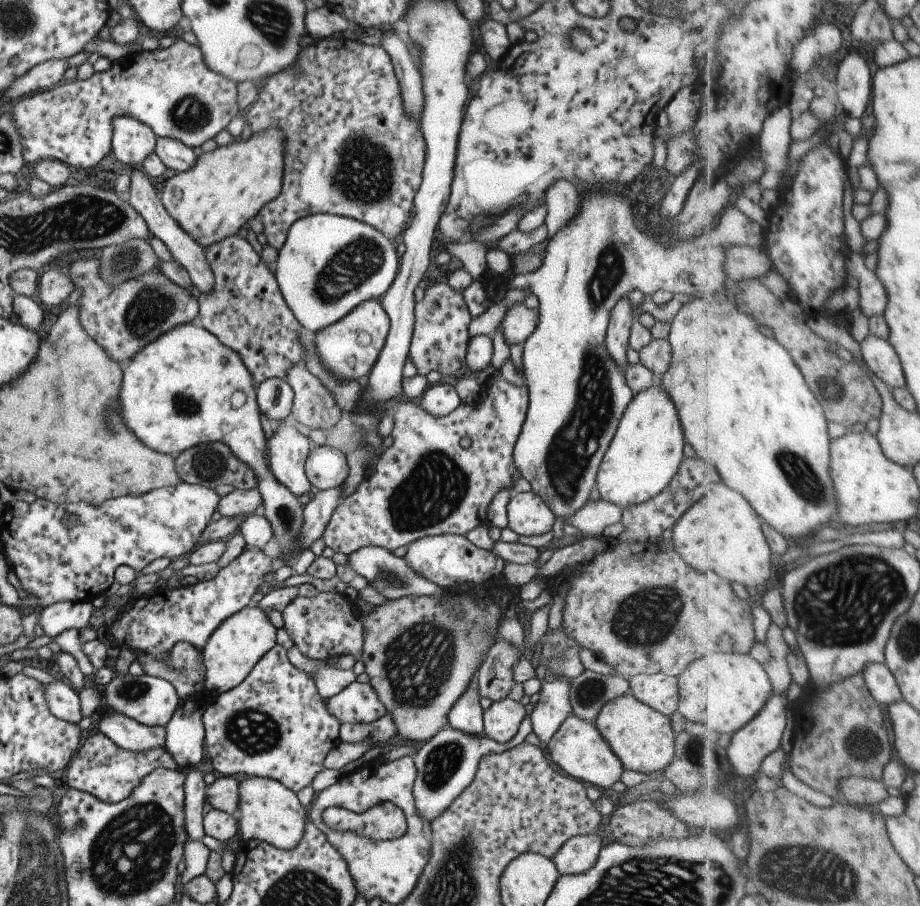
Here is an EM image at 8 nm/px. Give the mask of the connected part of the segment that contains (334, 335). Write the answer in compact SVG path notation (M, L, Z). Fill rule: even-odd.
M372 299L359 304L343 319L316 332L314 346L322 364L340 380L364 381L385 346L391 320L382 303Z

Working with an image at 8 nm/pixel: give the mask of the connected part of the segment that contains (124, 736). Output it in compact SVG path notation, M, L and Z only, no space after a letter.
M106 708L98 712L98 718L99 730L124 750L138 753L150 748L165 748L166 728L163 726L146 726Z

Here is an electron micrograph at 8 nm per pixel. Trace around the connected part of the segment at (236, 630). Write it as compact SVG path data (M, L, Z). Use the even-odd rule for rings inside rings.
M248 605L224 620L204 646L204 686L208 693L216 696L240 686L260 658L277 645L276 632L278 629L270 622L267 612L257 606Z

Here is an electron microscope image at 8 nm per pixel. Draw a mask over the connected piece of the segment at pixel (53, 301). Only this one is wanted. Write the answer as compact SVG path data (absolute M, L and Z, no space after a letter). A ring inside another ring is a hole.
M53 267L44 272L38 279L38 294L36 299L46 306L58 306L65 302L74 290L74 282L68 276L65 268Z

